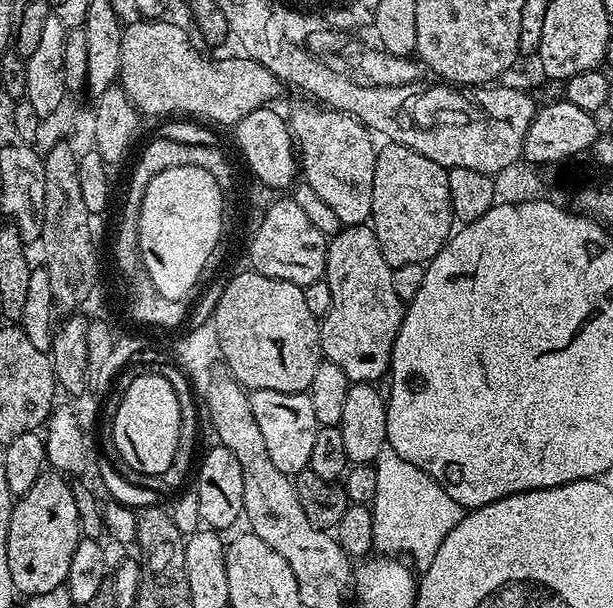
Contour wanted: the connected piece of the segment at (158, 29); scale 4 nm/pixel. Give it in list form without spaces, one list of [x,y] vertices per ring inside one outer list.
[[[136,18],[123,29],[118,84],[145,117],[195,118],[212,126],[234,126],[246,114],[271,105],[282,89],[281,81],[253,60],[220,60],[217,64],[207,60],[168,18]]]

